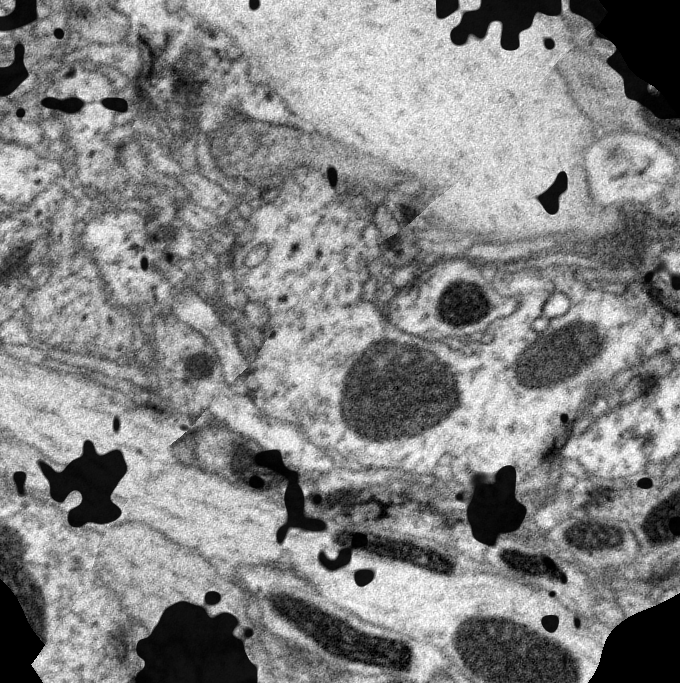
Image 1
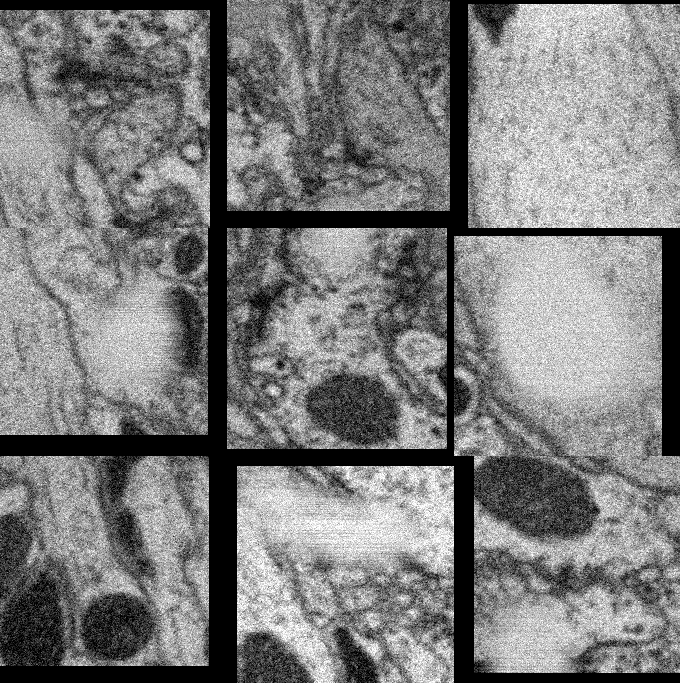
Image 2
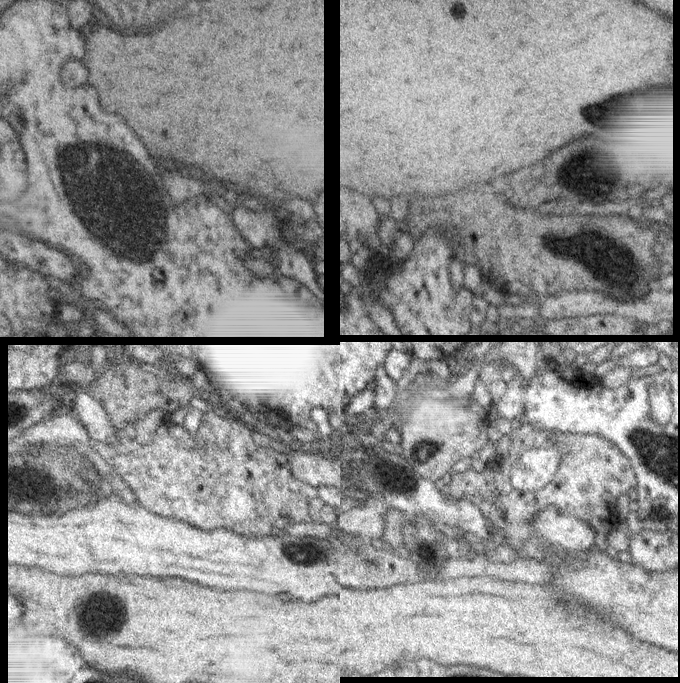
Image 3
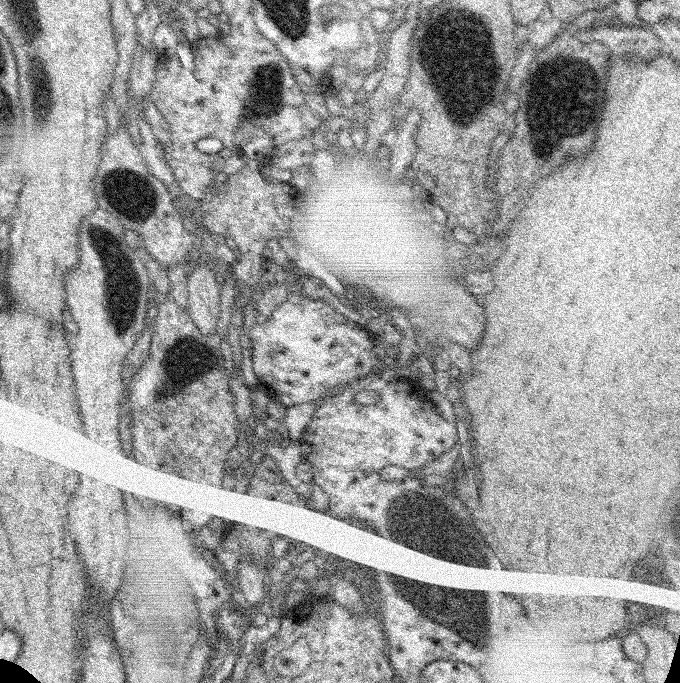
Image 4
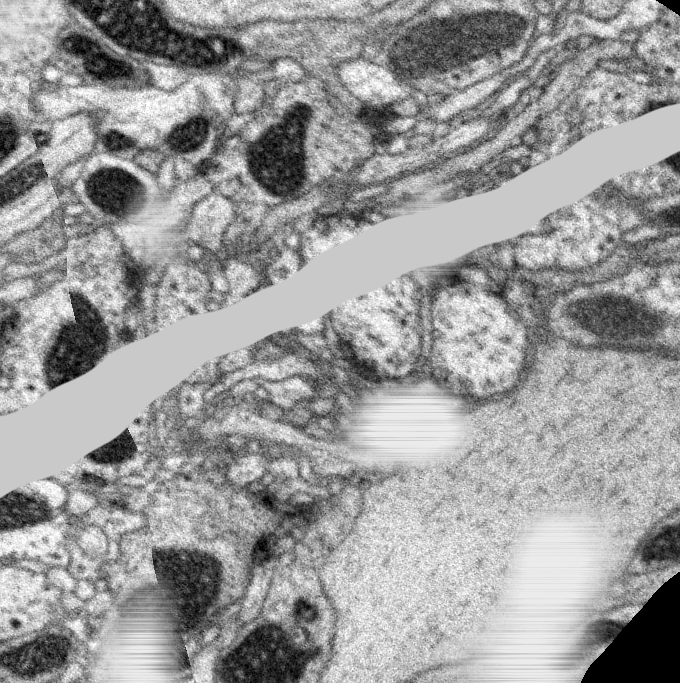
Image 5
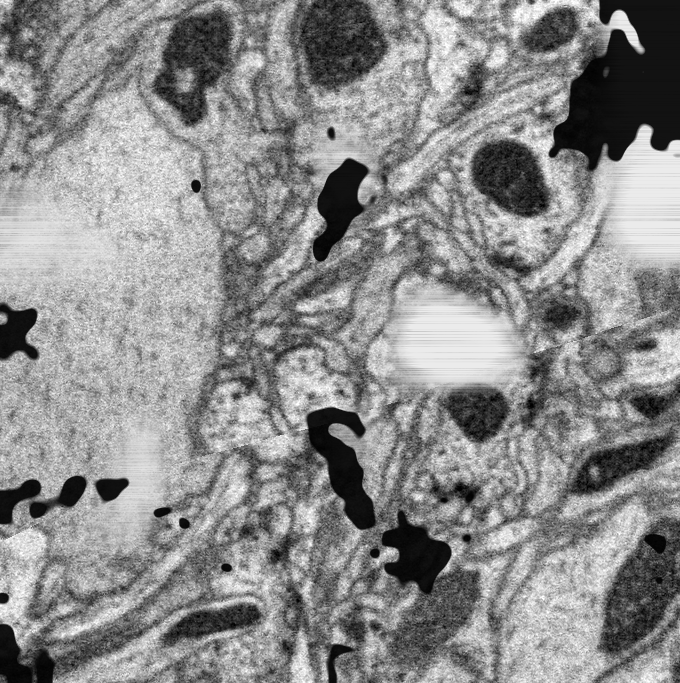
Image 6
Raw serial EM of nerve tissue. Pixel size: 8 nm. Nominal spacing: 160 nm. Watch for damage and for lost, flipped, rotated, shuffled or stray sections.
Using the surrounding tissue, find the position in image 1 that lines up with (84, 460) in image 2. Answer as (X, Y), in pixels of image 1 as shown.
(250, 614)

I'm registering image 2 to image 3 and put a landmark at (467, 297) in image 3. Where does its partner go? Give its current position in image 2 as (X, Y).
(341, 185)

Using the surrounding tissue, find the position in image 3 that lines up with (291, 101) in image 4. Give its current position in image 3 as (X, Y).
(567, 428)

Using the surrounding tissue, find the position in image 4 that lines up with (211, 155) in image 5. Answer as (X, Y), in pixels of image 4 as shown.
(150, 297)

